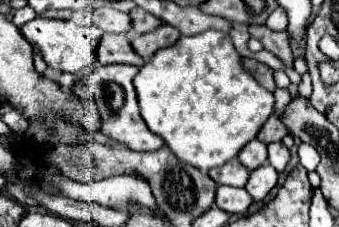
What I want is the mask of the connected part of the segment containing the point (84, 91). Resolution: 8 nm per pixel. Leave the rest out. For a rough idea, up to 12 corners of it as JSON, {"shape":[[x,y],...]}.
{"shape":[[131,64],[97,66],[75,82],[97,102],[101,132],[131,150],[157,150],[137,106]]}

